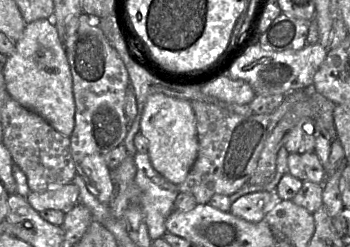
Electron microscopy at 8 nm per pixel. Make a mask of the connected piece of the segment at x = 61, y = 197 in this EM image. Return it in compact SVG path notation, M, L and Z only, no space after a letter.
M70 182L59 188L43 192L30 190L25 198L32 208L39 213L49 209L65 212L79 202L79 189L74 182Z

